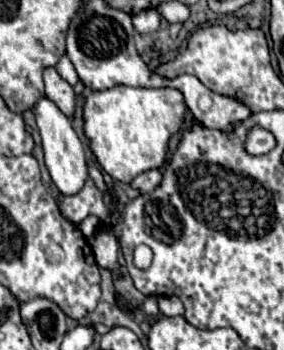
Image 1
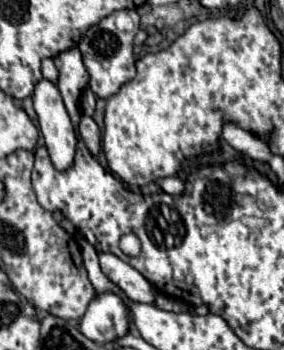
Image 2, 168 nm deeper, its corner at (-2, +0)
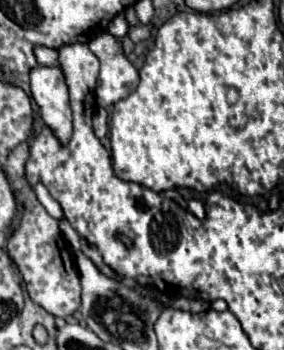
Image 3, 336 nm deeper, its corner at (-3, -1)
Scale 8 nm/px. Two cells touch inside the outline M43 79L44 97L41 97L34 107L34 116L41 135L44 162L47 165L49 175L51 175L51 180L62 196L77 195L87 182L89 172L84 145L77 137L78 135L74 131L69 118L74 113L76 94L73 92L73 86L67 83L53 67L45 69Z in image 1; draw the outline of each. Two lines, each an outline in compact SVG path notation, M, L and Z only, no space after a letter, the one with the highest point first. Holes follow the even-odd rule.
M53 67L45 69L43 79L44 97L48 97L50 101L53 101L65 116L72 116L76 102L73 86L67 83Z
M48 97L39 99L36 107L34 107L34 114L41 135L44 162L47 165L49 175L51 175L51 180L53 180L62 196L77 195L89 178L88 160L85 157L84 145L77 137L70 118L65 116Z

